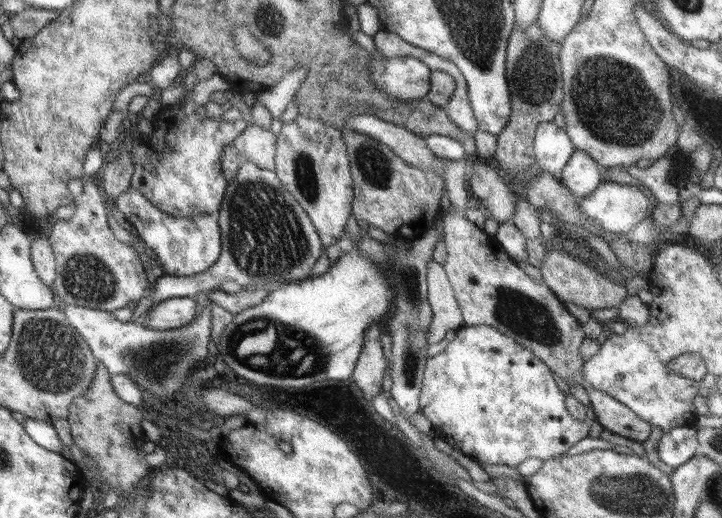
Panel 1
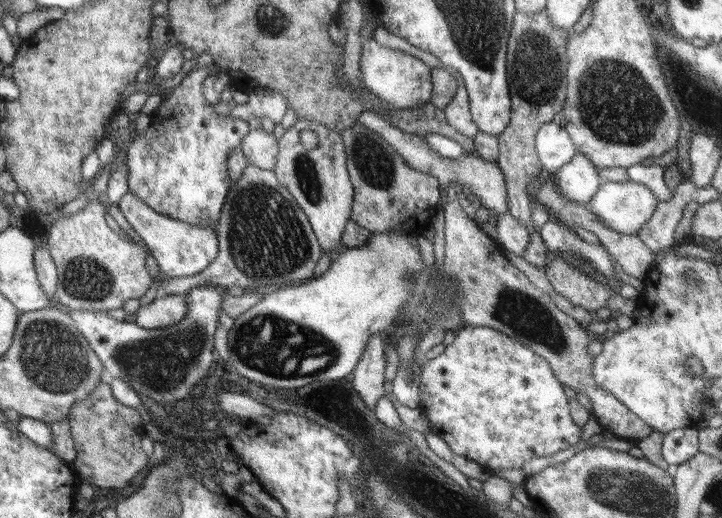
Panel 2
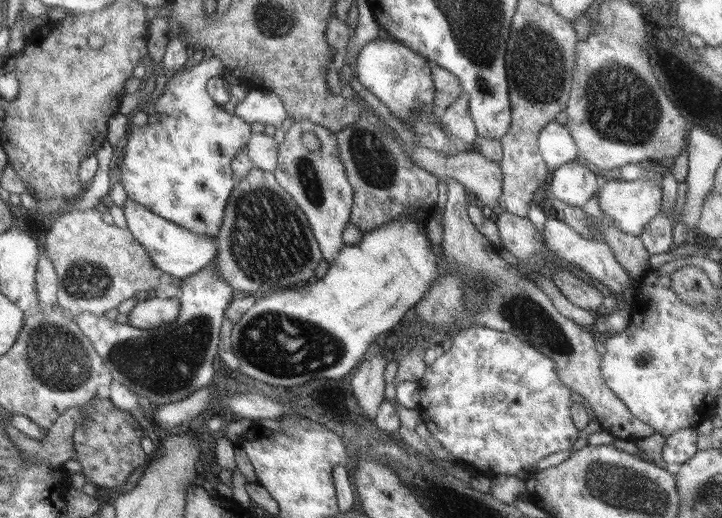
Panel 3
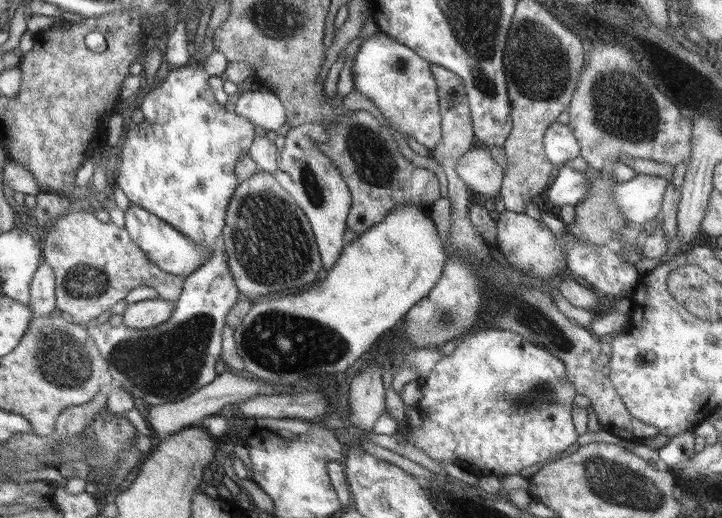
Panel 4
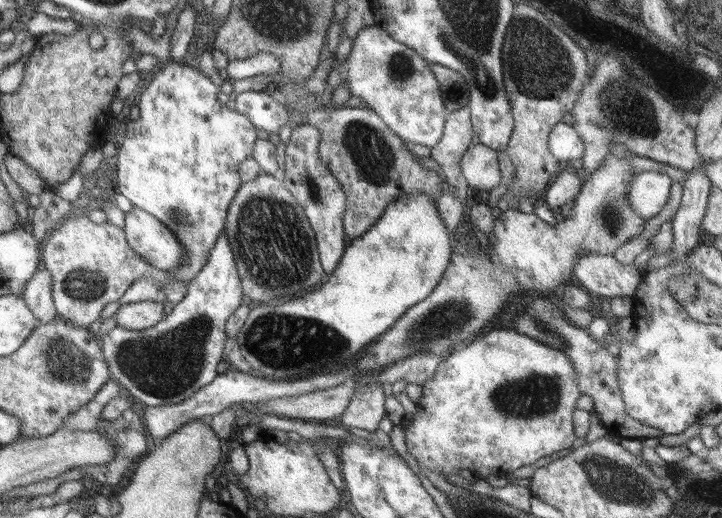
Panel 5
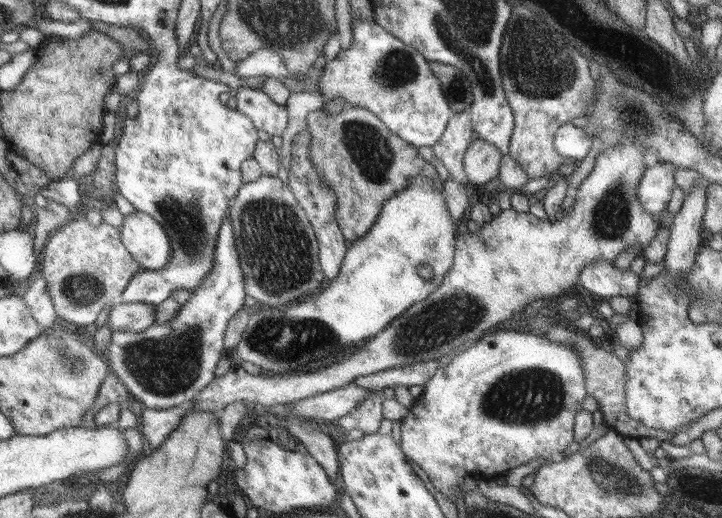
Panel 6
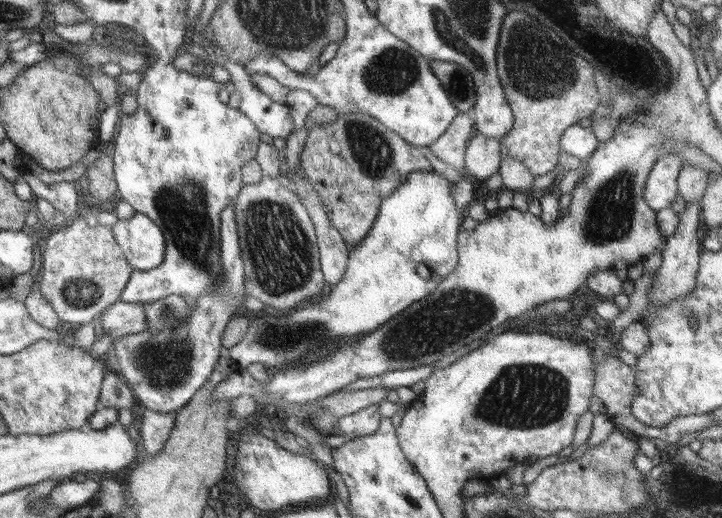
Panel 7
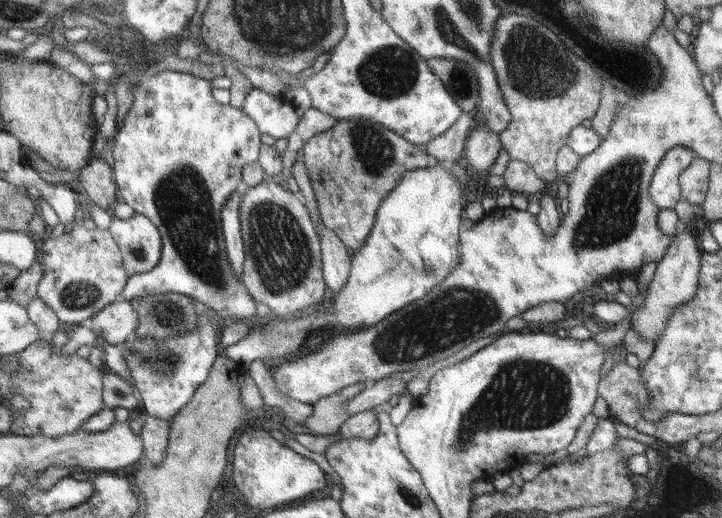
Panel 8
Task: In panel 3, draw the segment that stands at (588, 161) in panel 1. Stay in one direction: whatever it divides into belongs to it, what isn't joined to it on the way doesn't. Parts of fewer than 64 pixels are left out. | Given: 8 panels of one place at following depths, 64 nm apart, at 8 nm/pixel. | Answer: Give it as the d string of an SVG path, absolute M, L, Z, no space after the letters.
M578 156L578 160L559 166L554 171L548 195L561 200L563 206L583 207L604 182L586 165L580 164L581 161L583 159Z

